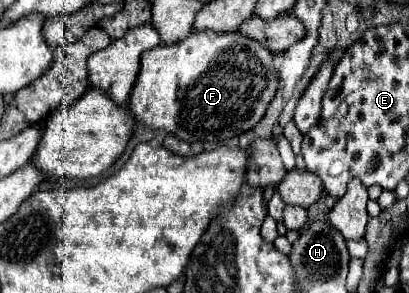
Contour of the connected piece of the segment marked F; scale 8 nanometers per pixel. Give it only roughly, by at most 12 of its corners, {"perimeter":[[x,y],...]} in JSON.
{"perimeter":[[193,31],[141,57],[133,119],[187,143],[255,127],[273,55]]}

